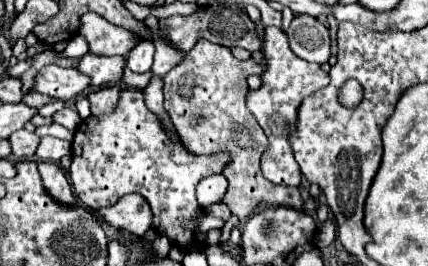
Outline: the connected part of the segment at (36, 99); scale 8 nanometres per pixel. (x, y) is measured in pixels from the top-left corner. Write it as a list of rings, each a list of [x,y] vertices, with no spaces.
[[[31,91],[28,94],[23,96],[22,102],[31,105],[31,107],[35,107],[35,109],[41,109],[43,105],[47,105],[47,103],[51,103],[53,99],[51,97],[47,97],[47,95],[43,95],[36,91]]]

